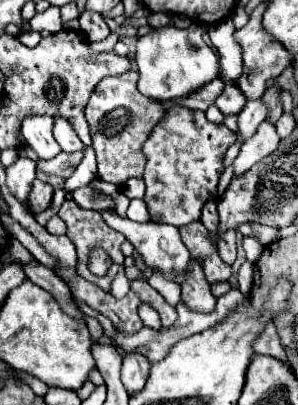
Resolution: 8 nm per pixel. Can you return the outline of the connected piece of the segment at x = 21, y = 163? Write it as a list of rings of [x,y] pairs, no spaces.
[[[19,157],[11,167],[5,169],[5,175],[7,175],[5,183],[7,183],[11,195],[19,199],[19,203],[27,209],[29,215],[33,215],[27,197],[29,197],[33,179],[35,179],[35,161],[29,157]]]

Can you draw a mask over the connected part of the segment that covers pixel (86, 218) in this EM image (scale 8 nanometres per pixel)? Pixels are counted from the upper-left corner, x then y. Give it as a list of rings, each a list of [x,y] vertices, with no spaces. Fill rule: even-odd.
[[[67,199],[67,201],[61,205],[59,217],[67,223],[67,235],[69,235],[69,239],[71,239],[71,241],[75,243],[75,247],[77,247],[77,255],[79,255],[77,273],[81,273],[87,281],[99,285],[101,289],[109,291],[109,285],[111,285],[113,277],[115,277],[117,271],[119,271],[119,265],[121,265],[123,259],[125,259],[123,253],[121,253],[121,249],[119,249],[121,243],[125,241],[125,237],[123,237],[121,233],[113,231],[111,227],[105,227],[105,221],[101,219],[101,215],[97,215],[97,211],[93,211],[93,209],[83,209],[83,207],[79,207],[73,199]],[[95,247],[103,249],[103,251],[111,257],[111,261],[113,261],[113,265],[107,269],[107,275],[103,275],[103,277],[97,277],[97,275],[93,275],[93,273],[89,271],[89,255],[91,255],[91,251],[93,251]]]

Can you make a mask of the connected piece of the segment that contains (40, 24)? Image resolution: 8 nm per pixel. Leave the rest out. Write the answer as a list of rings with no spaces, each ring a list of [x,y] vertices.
[[[50,6],[46,11],[36,13],[30,20],[30,30],[41,32],[43,29],[47,29],[49,33],[57,33],[63,29],[59,7]]]

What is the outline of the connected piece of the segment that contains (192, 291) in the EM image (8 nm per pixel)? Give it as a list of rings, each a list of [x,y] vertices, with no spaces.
[[[197,259],[189,261],[189,269],[185,273],[185,281],[183,281],[183,293],[181,299],[185,303],[189,303],[189,307],[197,309],[197,311],[213,311],[215,307],[215,295],[211,293],[211,287],[205,279],[203,273],[203,263]]]

